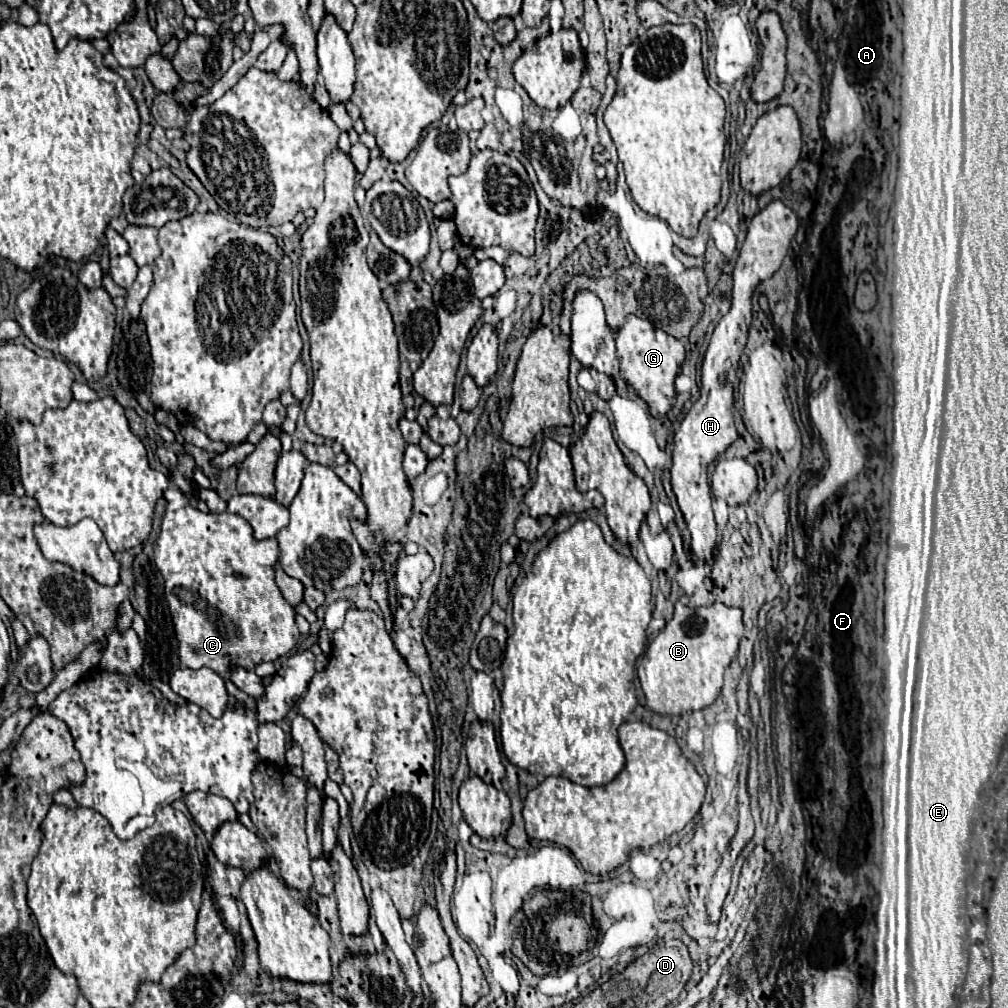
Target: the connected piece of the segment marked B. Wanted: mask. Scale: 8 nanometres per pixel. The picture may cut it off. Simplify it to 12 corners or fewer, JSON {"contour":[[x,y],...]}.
{"contour":[[739,607],[675,615],[637,664],[649,709],[719,697],[743,637]]}

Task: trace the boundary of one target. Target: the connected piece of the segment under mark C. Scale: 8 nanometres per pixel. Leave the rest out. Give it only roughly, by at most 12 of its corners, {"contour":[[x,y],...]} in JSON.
{"contour":[[171,485],[155,565],[181,667],[287,655],[277,539]]}

